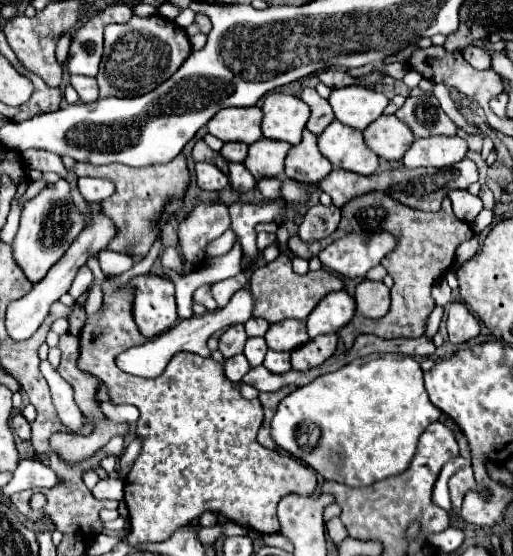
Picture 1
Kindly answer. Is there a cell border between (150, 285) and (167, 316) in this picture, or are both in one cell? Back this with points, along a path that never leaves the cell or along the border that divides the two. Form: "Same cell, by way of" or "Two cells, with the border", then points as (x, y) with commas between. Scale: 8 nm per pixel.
Same cell, by way of (157, 294)

